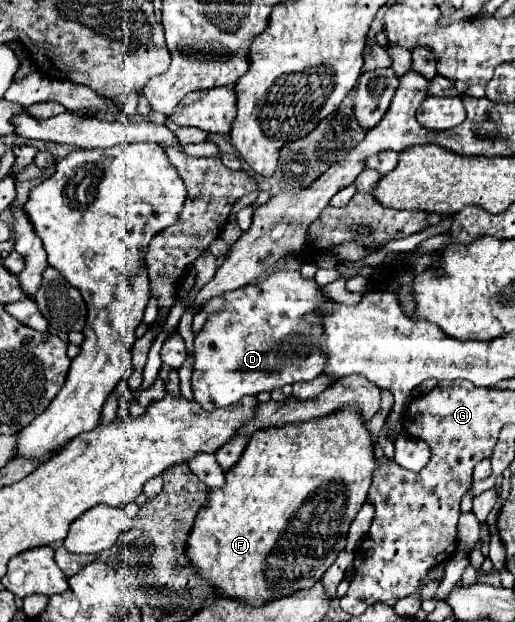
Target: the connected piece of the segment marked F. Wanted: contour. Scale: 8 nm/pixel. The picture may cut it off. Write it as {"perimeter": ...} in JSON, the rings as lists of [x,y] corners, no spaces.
{"perimeter":[[[344,409],[344,411],[332,413],[330,417],[318,417],[318,419],[310,419],[310,421],[302,421],[302,423],[290,423],[290,425],[284,425],[280,429],[270,429],[270,431],[262,429],[262,431],[254,433],[248,441],[248,447],[244,451],[244,455],[240,457],[240,461],[226,473],[226,485],[220,487],[220,489],[210,489],[206,505],[196,515],[194,527],[190,531],[192,535],[186,541],[186,555],[190,559],[190,565],[194,567],[194,571],[200,577],[204,577],[210,583],[212,591],[218,597],[238,599],[238,601],[248,603],[248,605],[266,605],[266,603],[270,603],[278,597],[286,597],[286,595],[292,595],[296,591],[314,587],[316,581],[322,579],[324,571],[336,561],[338,553],[344,551],[344,547],[346,547],[348,527],[350,527],[352,519],[356,517],[356,513],[360,511],[360,507],[368,499],[372,473],[376,469],[374,461],[376,461],[376,457],[374,457],[372,437],[370,437],[368,429],[364,427],[362,417],[354,409]]]}

